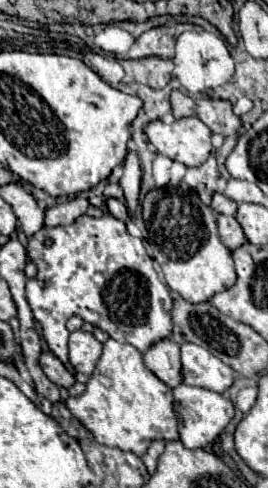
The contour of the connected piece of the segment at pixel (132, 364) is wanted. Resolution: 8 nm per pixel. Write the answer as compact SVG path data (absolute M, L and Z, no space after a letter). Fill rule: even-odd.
M106 340L102 356L86 382L86 390L66 400L68 410L90 430L90 434L106 446L130 450L136 456L146 454L152 440L178 440L178 418L174 412L172 388L166 386L156 374L152 374L142 354L116 340Z

